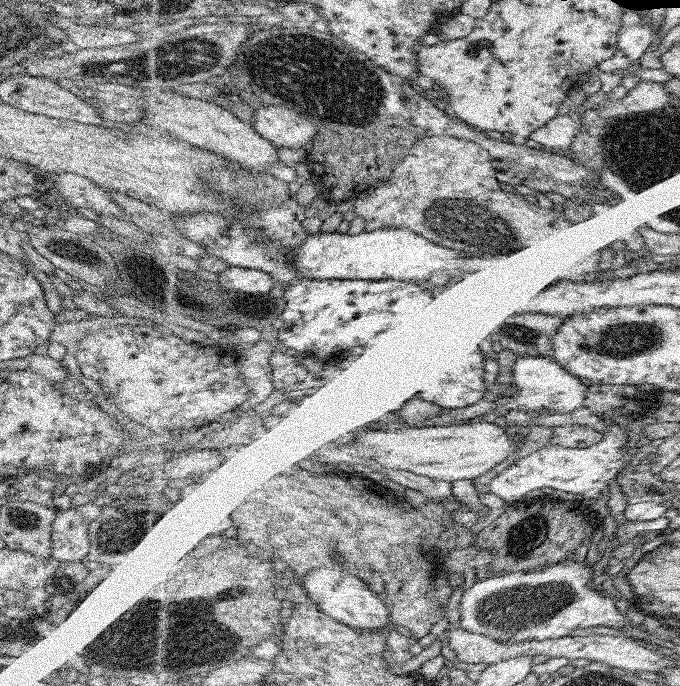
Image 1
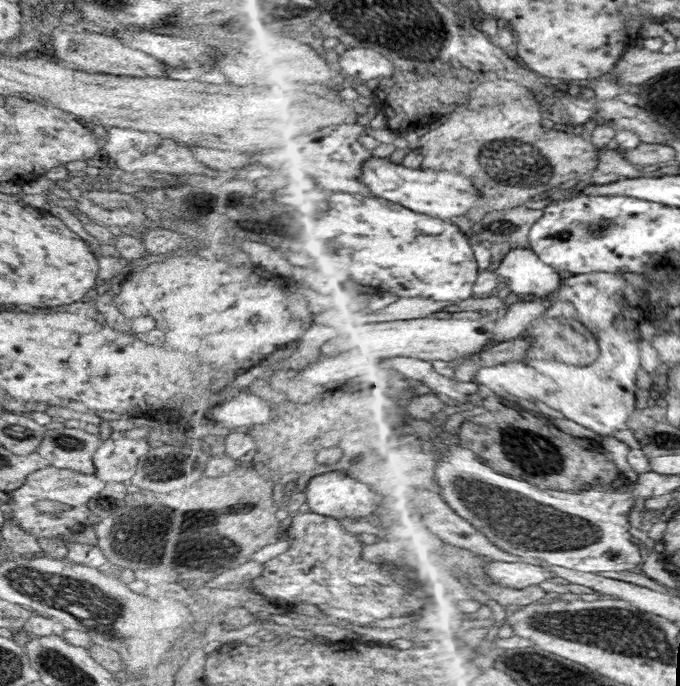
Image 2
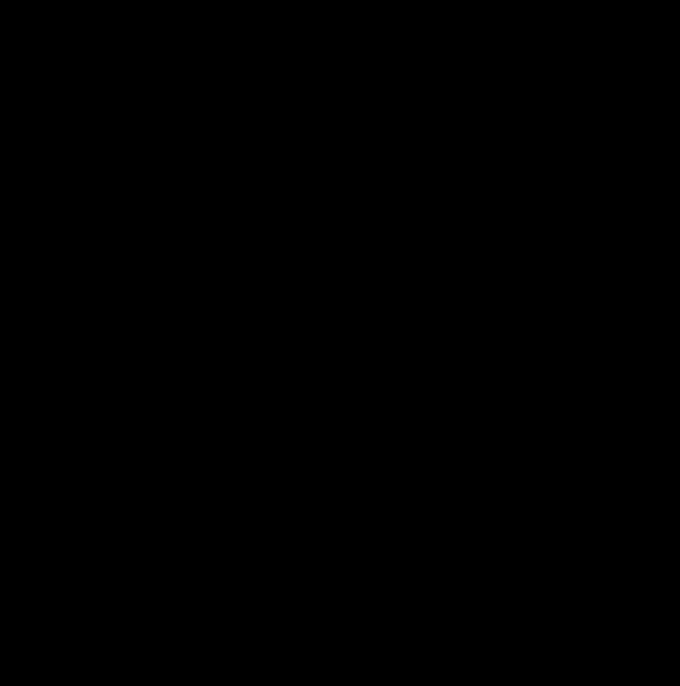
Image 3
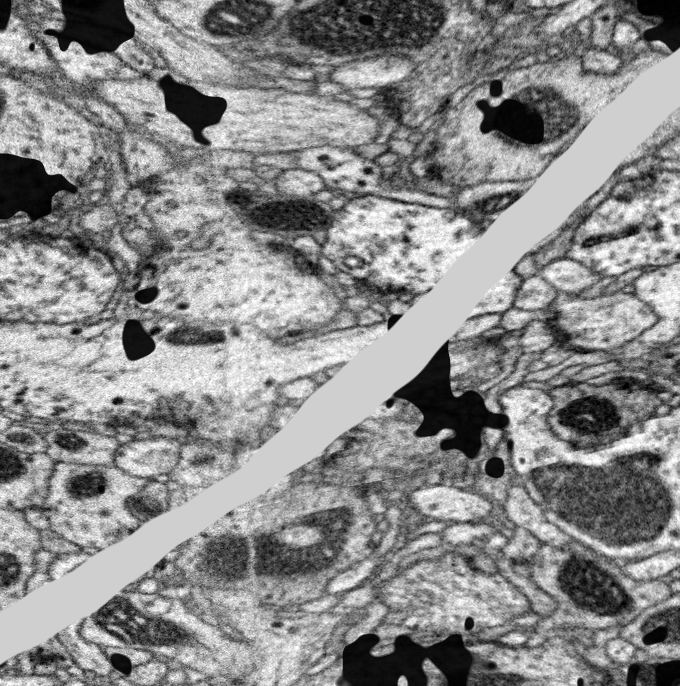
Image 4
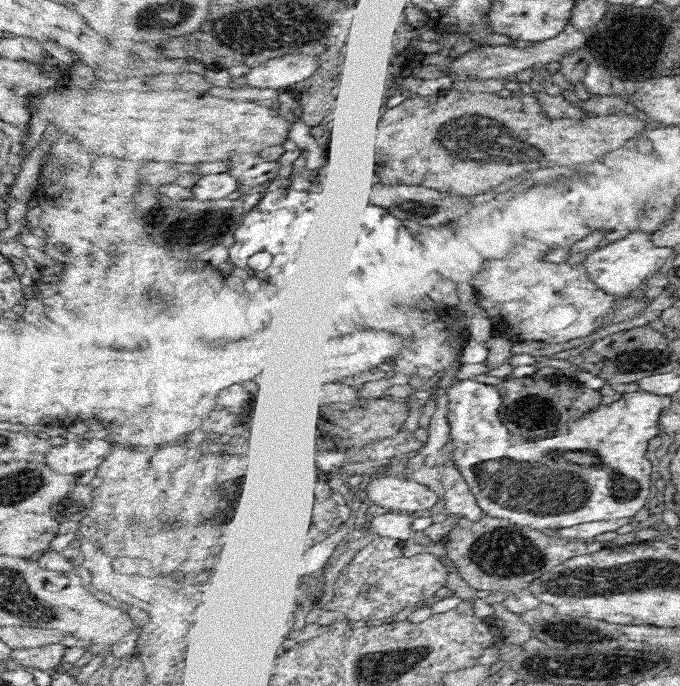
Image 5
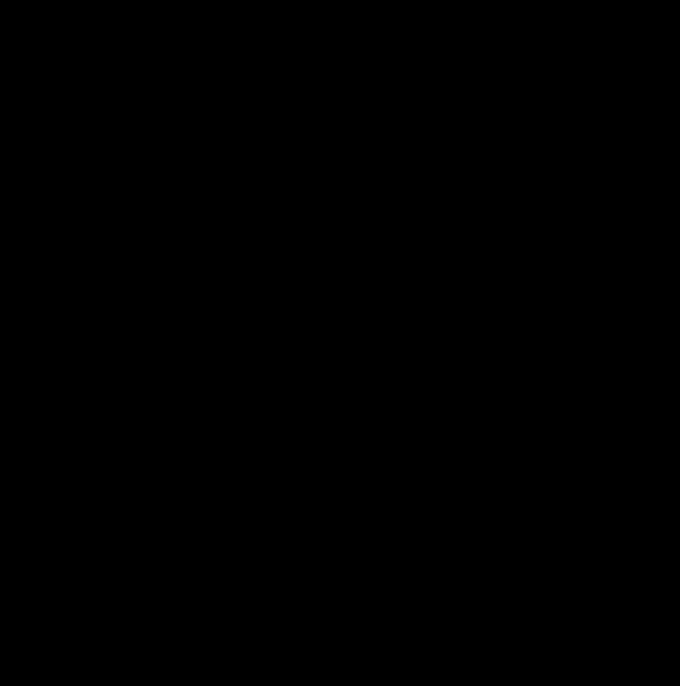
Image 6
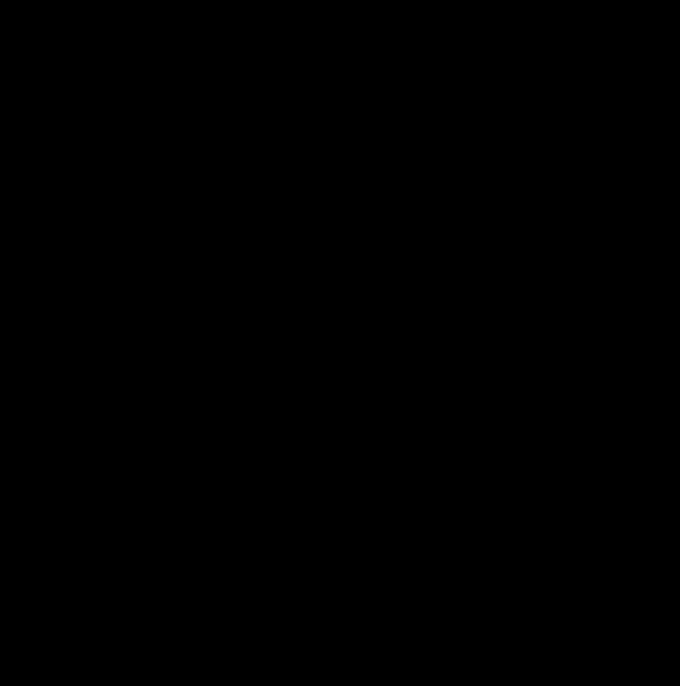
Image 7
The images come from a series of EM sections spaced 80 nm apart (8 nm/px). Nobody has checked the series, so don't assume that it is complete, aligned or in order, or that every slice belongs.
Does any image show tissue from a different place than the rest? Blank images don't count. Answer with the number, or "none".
none

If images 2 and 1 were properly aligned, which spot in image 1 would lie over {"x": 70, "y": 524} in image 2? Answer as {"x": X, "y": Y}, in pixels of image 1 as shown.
{"x": 27, "y": 614}

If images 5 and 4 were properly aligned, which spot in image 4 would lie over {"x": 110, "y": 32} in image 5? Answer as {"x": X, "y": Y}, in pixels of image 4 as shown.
{"x": 190, "y": 31}

